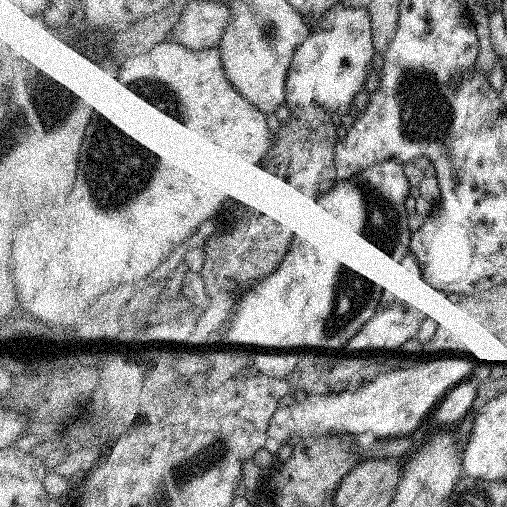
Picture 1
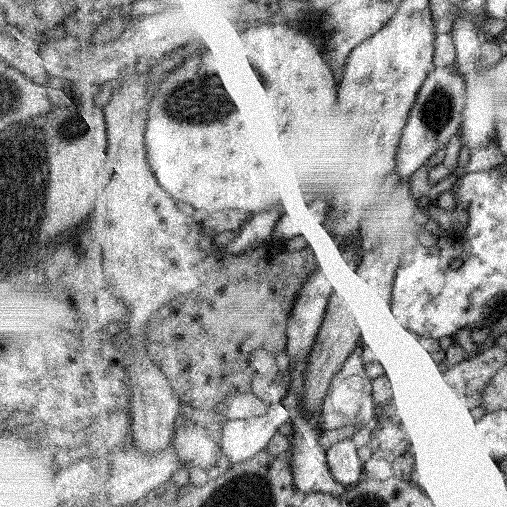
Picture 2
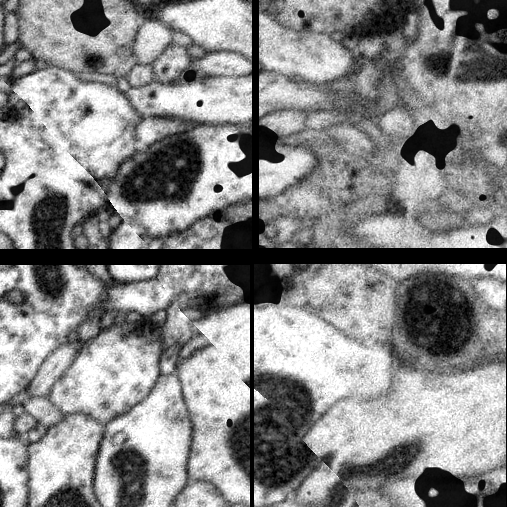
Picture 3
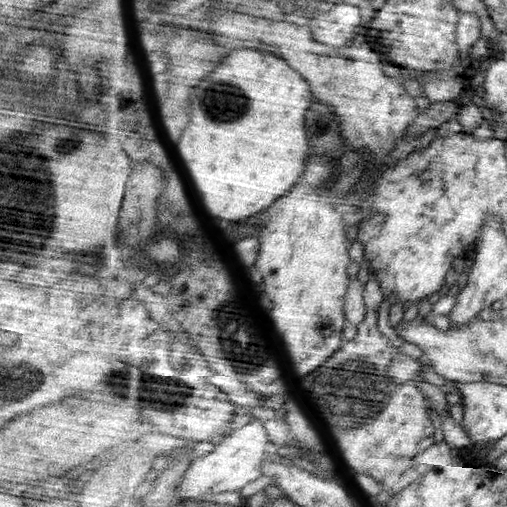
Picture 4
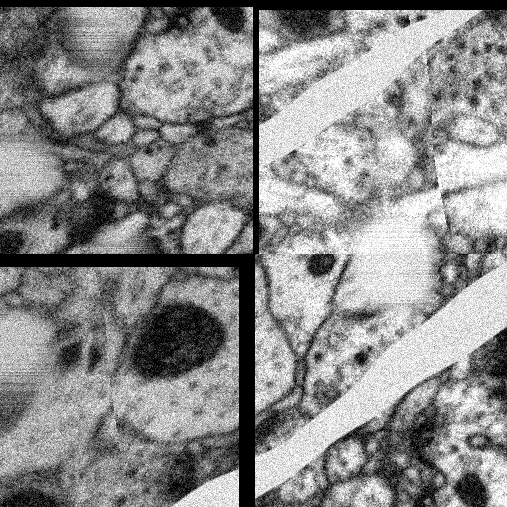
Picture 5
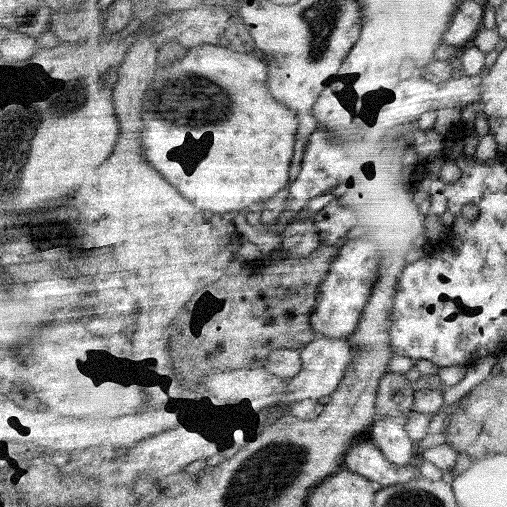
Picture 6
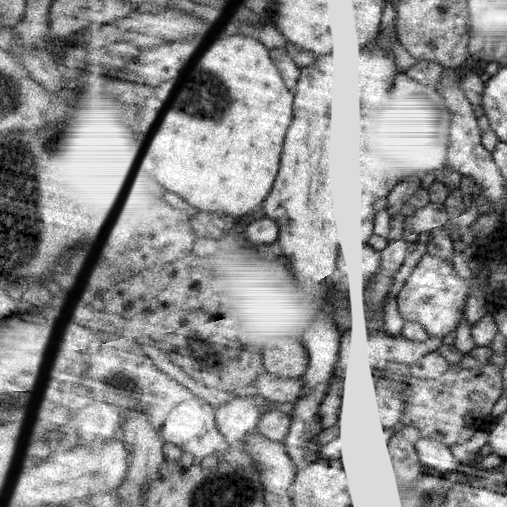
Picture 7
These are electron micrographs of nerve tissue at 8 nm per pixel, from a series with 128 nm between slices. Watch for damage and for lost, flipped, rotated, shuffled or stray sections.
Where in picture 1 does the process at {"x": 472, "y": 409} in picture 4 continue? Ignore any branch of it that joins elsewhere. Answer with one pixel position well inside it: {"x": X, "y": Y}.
{"x": 498, "y": 431}

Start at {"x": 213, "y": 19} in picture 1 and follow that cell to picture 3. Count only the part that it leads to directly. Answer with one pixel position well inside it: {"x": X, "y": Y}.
{"x": 198, "y": 505}

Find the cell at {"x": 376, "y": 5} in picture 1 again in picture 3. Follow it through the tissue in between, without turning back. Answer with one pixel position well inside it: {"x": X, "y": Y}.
{"x": 52, "y": 366}

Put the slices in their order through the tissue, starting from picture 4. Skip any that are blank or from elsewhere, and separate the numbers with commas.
4, 7, 2, 6, 5, 3, 1

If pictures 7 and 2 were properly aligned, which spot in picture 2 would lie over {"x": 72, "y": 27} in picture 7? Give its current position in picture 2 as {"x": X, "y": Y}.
{"x": 63, "y": 17}

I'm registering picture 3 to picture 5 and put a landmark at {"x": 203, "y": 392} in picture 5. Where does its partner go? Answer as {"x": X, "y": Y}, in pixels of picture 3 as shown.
{"x": 241, "y": 355}

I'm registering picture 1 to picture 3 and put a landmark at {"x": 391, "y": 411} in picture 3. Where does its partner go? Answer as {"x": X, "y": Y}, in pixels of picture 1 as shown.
{"x": 26, "y": 225}

